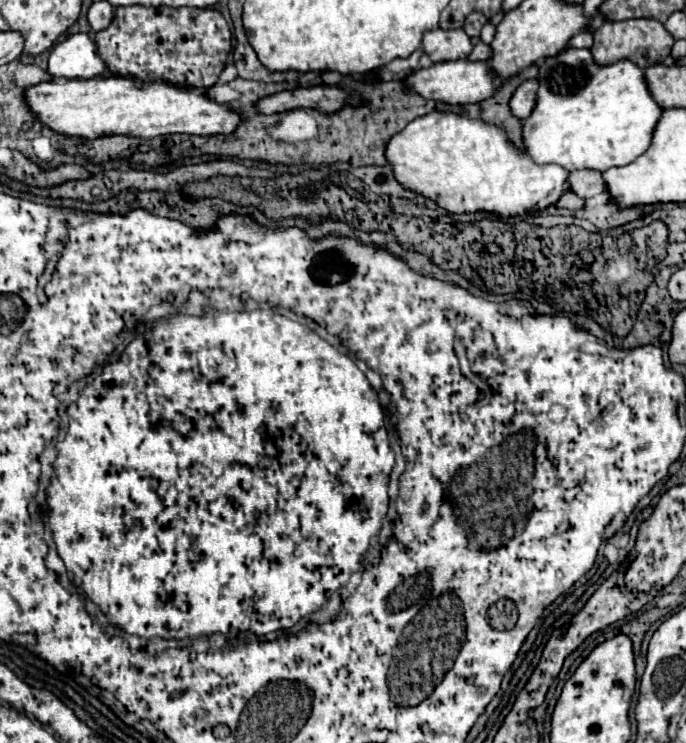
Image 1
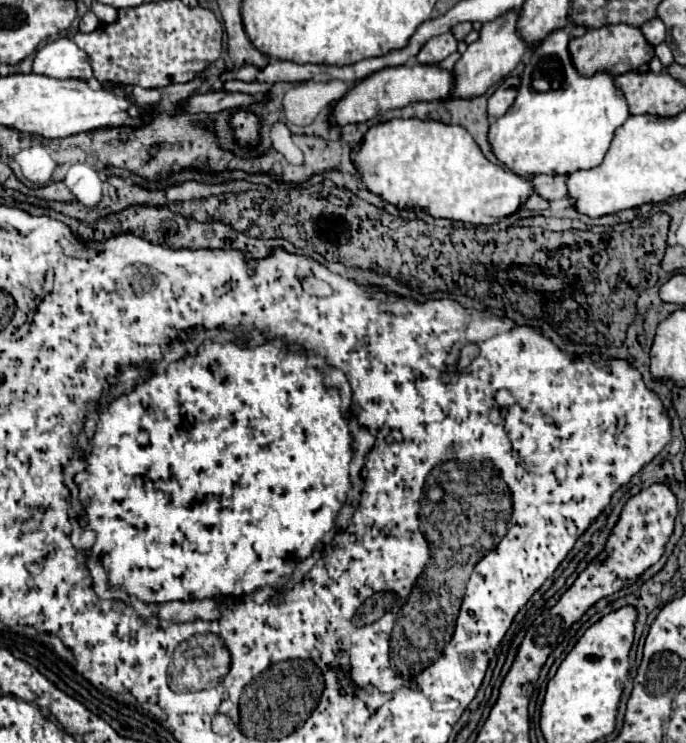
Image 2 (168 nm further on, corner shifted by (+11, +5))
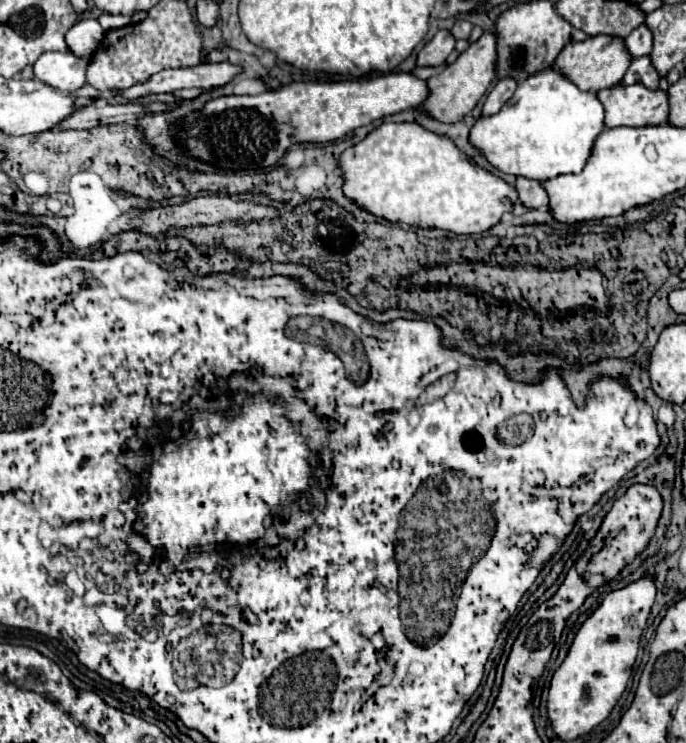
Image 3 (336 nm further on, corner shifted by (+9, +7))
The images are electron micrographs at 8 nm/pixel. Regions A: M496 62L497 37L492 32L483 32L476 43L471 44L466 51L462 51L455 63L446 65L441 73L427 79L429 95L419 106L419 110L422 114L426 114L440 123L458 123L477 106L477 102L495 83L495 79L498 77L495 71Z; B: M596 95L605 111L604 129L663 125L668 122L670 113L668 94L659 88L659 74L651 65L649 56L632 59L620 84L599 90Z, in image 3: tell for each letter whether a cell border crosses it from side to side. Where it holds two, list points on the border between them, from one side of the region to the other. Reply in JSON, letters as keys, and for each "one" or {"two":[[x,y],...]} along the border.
{"A":"one","B":{"two":[[620,84],[629,85],[640,82],[648,88],[658,88]]}}

